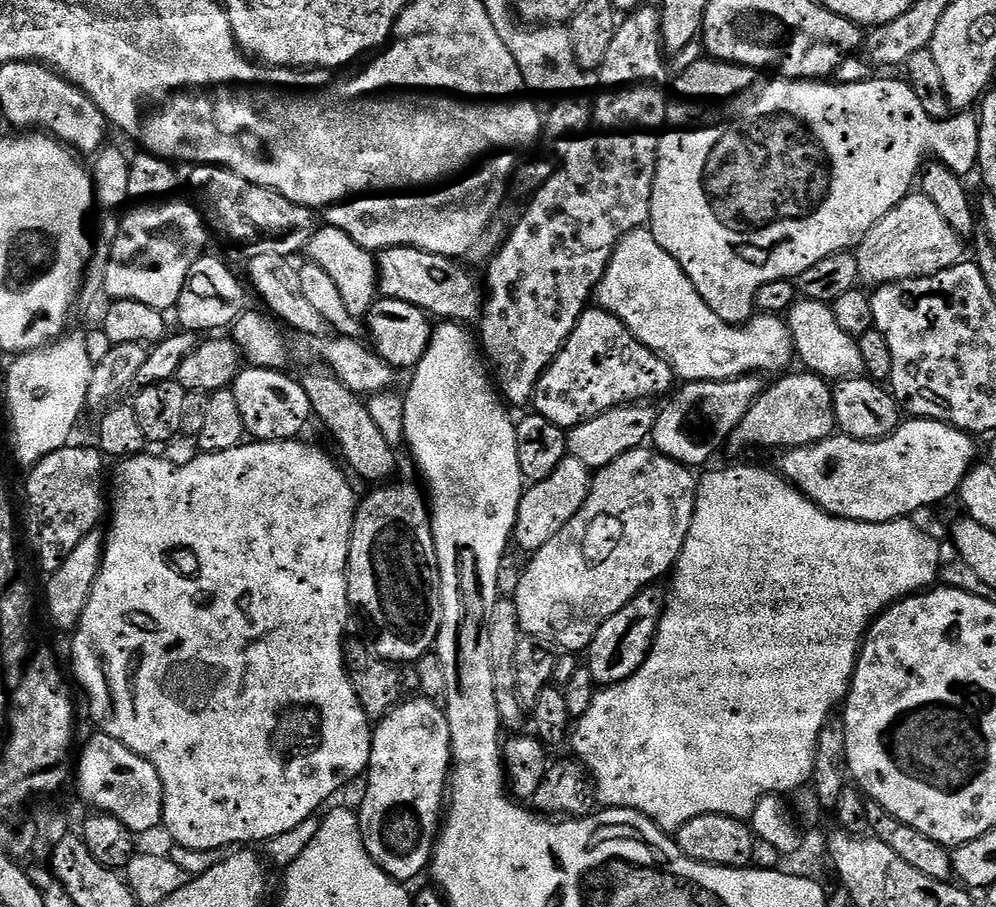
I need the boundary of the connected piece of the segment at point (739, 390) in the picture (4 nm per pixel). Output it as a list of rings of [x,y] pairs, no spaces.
[[[751,375],[723,382],[697,380],[685,383],[681,392],[673,391],[667,401],[669,404],[656,412],[654,430],[650,437],[655,451],[663,456],[675,457],[679,454],[685,468],[699,469],[699,464],[707,456],[714,455],[716,448],[726,444],[733,430],[742,422],[742,418],[746,418],[746,410],[762,391],[762,384],[756,380],[759,379]]]

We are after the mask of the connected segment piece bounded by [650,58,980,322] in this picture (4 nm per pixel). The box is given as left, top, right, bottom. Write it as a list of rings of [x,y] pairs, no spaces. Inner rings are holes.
[[[704,58],[701,64],[696,64],[693,68],[688,68],[680,76],[680,81],[675,81],[674,92],[680,95],[680,100],[673,99],[670,104],[670,120],[678,127],[671,132],[665,131],[660,137],[660,148],[656,151],[656,177],[654,178],[654,190],[652,191],[652,215],[650,217],[650,230],[654,234],[654,238],[658,242],[658,246],[662,246],[662,250],[666,250],[666,254],[670,254],[678,262],[678,266],[682,266],[682,270],[690,278],[690,282],[694,282],[694,286],[698,290],[698,294],[702,294],[702,298],[706,302],[706,306],[710,306],[710,310],[714,310],[714,314],[718,314],[718,318],[731,321],[735,318],[740,322],[747,322],[752,319],[754,309],[756,308],[756,295],[760,287],[766,283],[775,280],[792,280],[798,278],[806,270],[810,270],[810,266],[814,266],[814,262],[822,262],[822,258],[830,258],[830,254],[842,252],[845,250],[855,249],[856,245],[864,241],[865,234],[870,231],[874,225],[882,218],[886,218],[886,214],[890,214],[890,210],[894,210],[894,206],[898,206],[913,191],[914,185],[917,183],[918,177],[921,175],[922,169],[925,167],[928,155],[933,152],[935,159],[941,164],[945,164],[955,176],[968,178],[971,172],[977,171],[980,163],[980,122],[979,119],[971,111],[964,110],[959,114],[948,116],[943,122],[937,123],[932,119],[930,114],[923,109],[922,102],[918,98],[918,94],[912,85],[903,80],[864,80],[861,84],[828,84],[832,82],[813,82],[810,80],[789,80],[780,82],[784,84],[771,84],[767,80],[767,75],[761,74],[759,71],[729,64],[727,62],[713,62],[711,59]]]

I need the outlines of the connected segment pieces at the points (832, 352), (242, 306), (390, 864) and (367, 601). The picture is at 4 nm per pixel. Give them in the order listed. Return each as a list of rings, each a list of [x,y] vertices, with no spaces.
[[[802,298],[789,309],[786,323],[792,332],[793,347],[807,371],[823,376],[829,382],[853,379],[855,368],[864,364],[864,352],[859,348],[857,337],[846,334],[839,326],[831,305],[817,300]]]
[[[211,254],[198,257],[186,278],[186,286],[182,286],[182,294],[174,309],[174,315],[180,319],[179,327],[197,334],[216,334],[219,328],[231,329],[236,319],[249,307],[250,292],[245,281],[241,280],[232,273],[226,261]]]
[[[440,706],[404,707],[393,708],[375,725],[372,763],[366,773],[368,789],[358,815],[370,858],[386,875],[409,882],[423,872],[425,875],[432,863],[453,763],[447,711]]]
[[[396,483],[377,487],[369,491],[372,493],[365,500],[363,497],[359,501],[348,551],[348,598],[376,627],[375,651],[397,666],[412,666],[435,649],[442,626],[440,567],[432,537],[430,504],[425,493],[421,489],[420,493],[412,484]]]

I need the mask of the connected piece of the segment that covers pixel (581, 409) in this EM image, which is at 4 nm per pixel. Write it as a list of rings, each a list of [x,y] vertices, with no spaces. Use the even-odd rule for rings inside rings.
[[[589,306],[580,315],[576,328],[554,358],[554,362],[542,374],[536,384],[534,408],[537,413],[559,428],[576,428],[595,416],[601,416],[606,410],[620,408],[623,404],[635,405],[637,402],[652,402],[655,396],[667,397],[673,391],[674,373],[668,362],[654,350],[650,350],[623,324],[614,314],[605,308]]]

